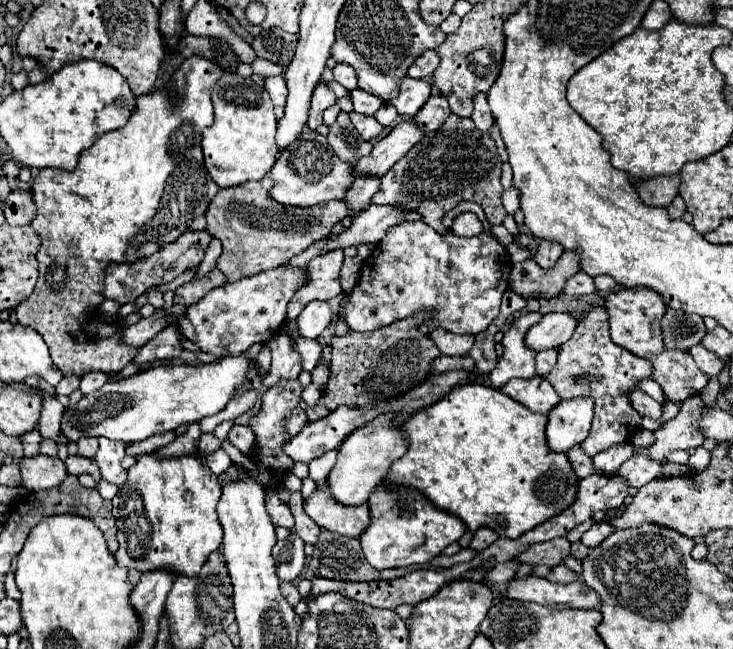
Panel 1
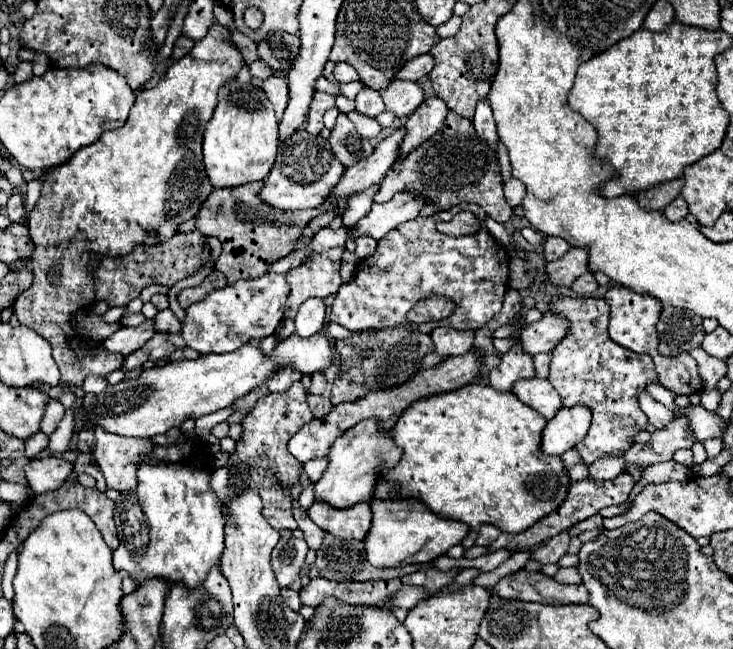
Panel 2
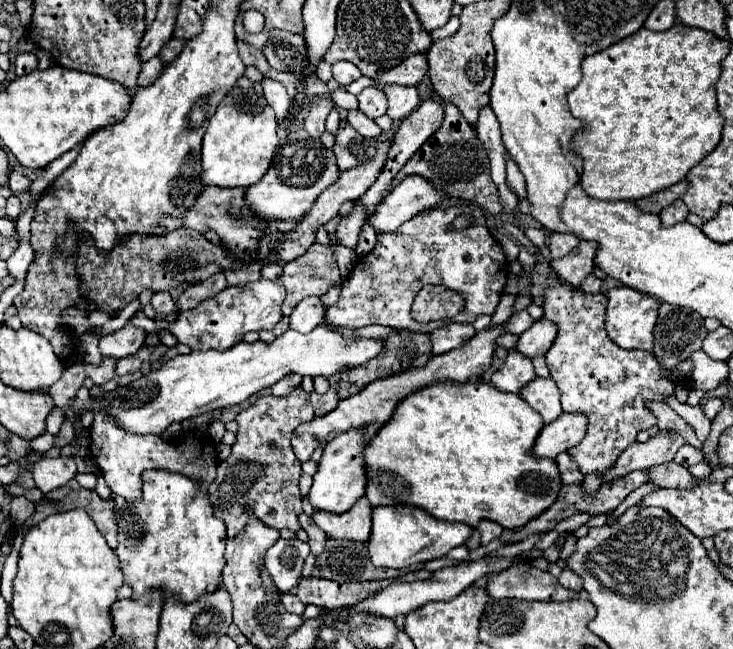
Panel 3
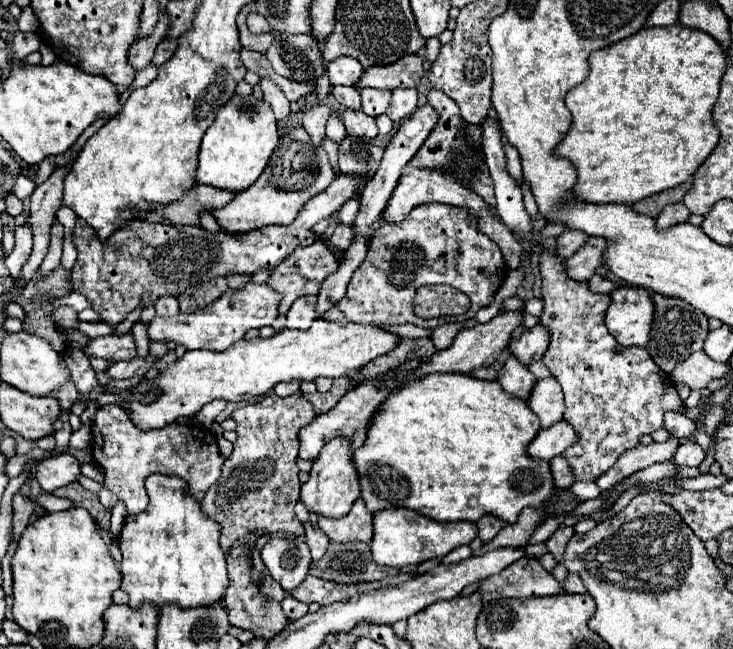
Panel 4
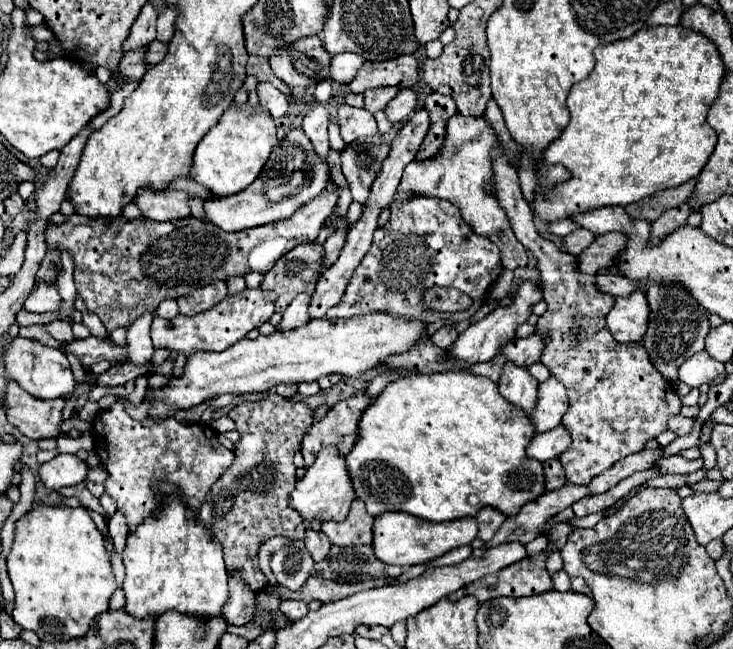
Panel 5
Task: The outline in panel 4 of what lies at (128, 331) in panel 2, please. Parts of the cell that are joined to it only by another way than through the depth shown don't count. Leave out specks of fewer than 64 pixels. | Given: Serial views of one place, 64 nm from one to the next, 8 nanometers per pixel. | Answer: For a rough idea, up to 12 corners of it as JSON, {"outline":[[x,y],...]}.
{"outline":[[132,332],[94,338],[86,354],[108,362],[132,360]]}

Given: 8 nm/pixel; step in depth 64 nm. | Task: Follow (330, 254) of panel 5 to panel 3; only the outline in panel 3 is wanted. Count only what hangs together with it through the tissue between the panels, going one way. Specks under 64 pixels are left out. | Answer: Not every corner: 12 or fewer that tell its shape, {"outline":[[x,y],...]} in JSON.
{"outline":[[360,200],[338,224],[340,244],[356,248],[366,224],[366,208]]}

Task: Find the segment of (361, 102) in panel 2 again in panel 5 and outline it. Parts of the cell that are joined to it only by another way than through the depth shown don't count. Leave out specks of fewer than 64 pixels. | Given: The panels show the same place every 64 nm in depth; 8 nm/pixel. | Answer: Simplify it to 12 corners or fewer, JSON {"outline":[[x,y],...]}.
{"outline":[[398,88],[364,92],[364,108],[372,114],[384,110]]}

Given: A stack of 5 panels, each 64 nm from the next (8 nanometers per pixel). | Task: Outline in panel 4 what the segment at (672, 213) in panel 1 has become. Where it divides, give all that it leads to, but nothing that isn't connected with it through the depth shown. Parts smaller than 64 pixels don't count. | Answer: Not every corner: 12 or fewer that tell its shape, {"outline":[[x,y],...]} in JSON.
{"outline":[[678,202],[656,218],[656,228],[686,222],[690,210]]}

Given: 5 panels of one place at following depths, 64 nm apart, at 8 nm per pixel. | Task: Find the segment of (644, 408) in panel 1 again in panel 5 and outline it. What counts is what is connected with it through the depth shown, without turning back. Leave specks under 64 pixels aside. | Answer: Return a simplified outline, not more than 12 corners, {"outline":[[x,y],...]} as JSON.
{"outline":[[670,416],[668,430],[676,436],[686,436],[694,420],[684,416]]}

